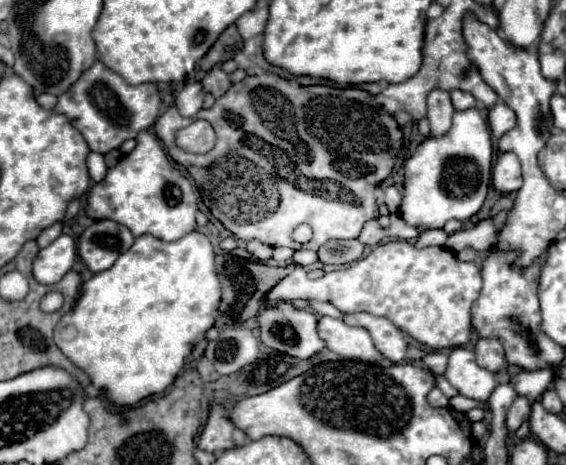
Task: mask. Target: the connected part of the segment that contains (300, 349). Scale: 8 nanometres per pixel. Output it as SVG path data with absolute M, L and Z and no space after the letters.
M279 301L273 307L261 305L257 313L257 327L259 327L261 343L273 351L279 351L297 359L309 359L325 347L325 341L317 333L317 323L319 323L319 317L315 313L297 309L293 303L285 303L285 301Z

